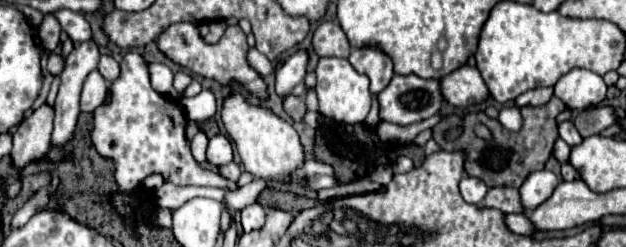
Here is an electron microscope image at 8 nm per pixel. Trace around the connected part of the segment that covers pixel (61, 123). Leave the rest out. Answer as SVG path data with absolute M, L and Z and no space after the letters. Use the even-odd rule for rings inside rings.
M86 40L86 42L78 44L66 58L60 90L58 90L58 96L54 102L56 118L54 118L52 144L64 146L64 142L72 138L76 120L80 114L78 102L80 102L82 82L98 66L98 58L100 58L100 50L94 40Z

